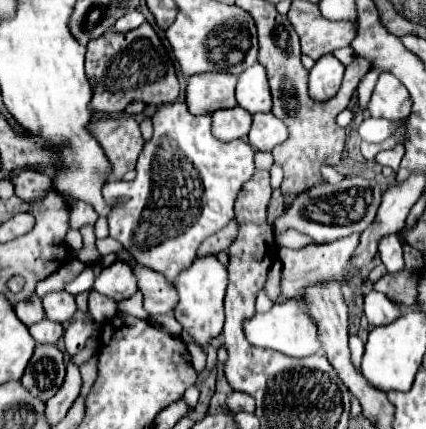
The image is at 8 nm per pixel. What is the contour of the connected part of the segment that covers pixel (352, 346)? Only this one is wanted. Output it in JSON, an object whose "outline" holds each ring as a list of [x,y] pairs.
{"outline":[[[351,334],[349,336],[349,350],[351,350],[351,362],[355,368],[361,366],[361,356],[363,356],[363,342],[359,340],[359,336]]]}

